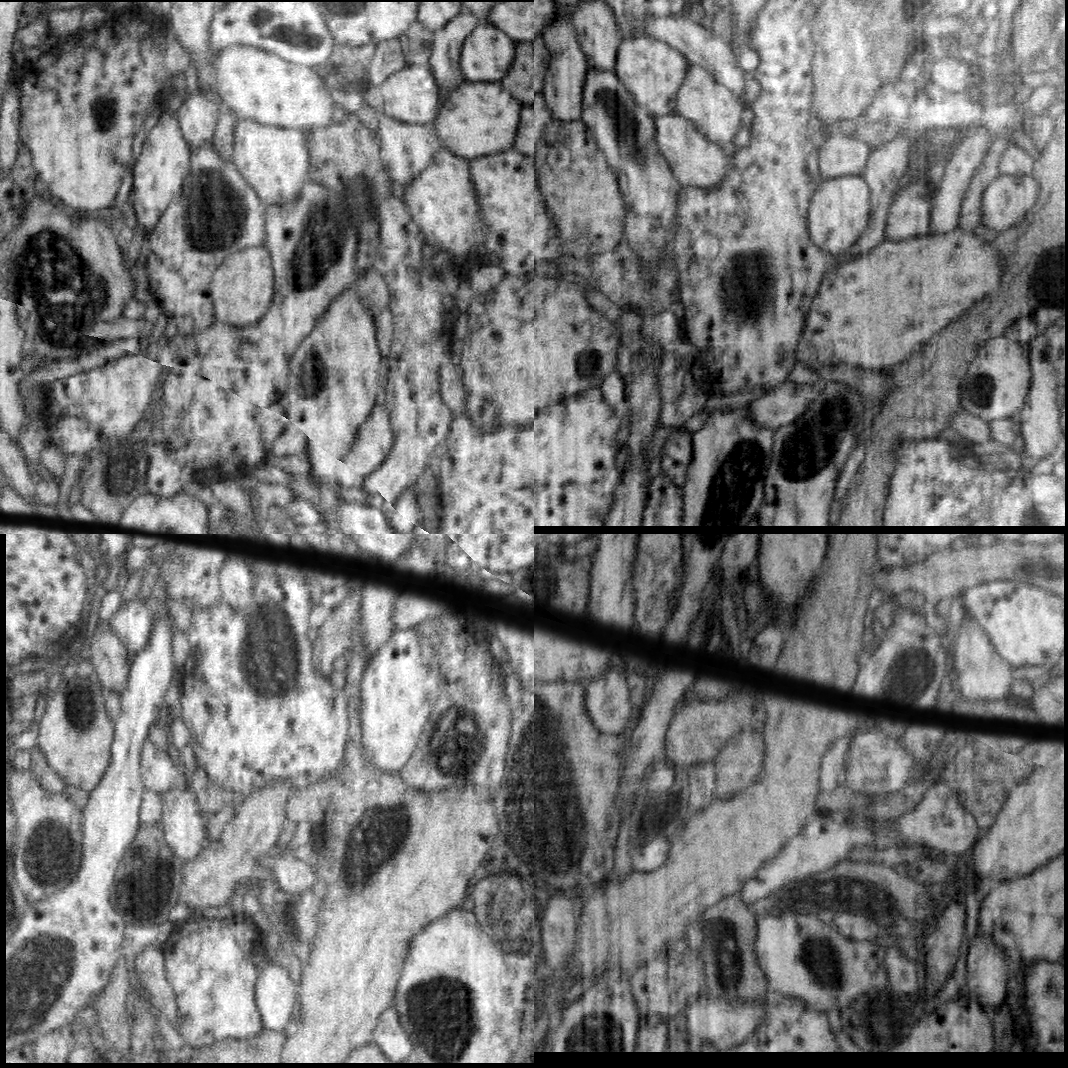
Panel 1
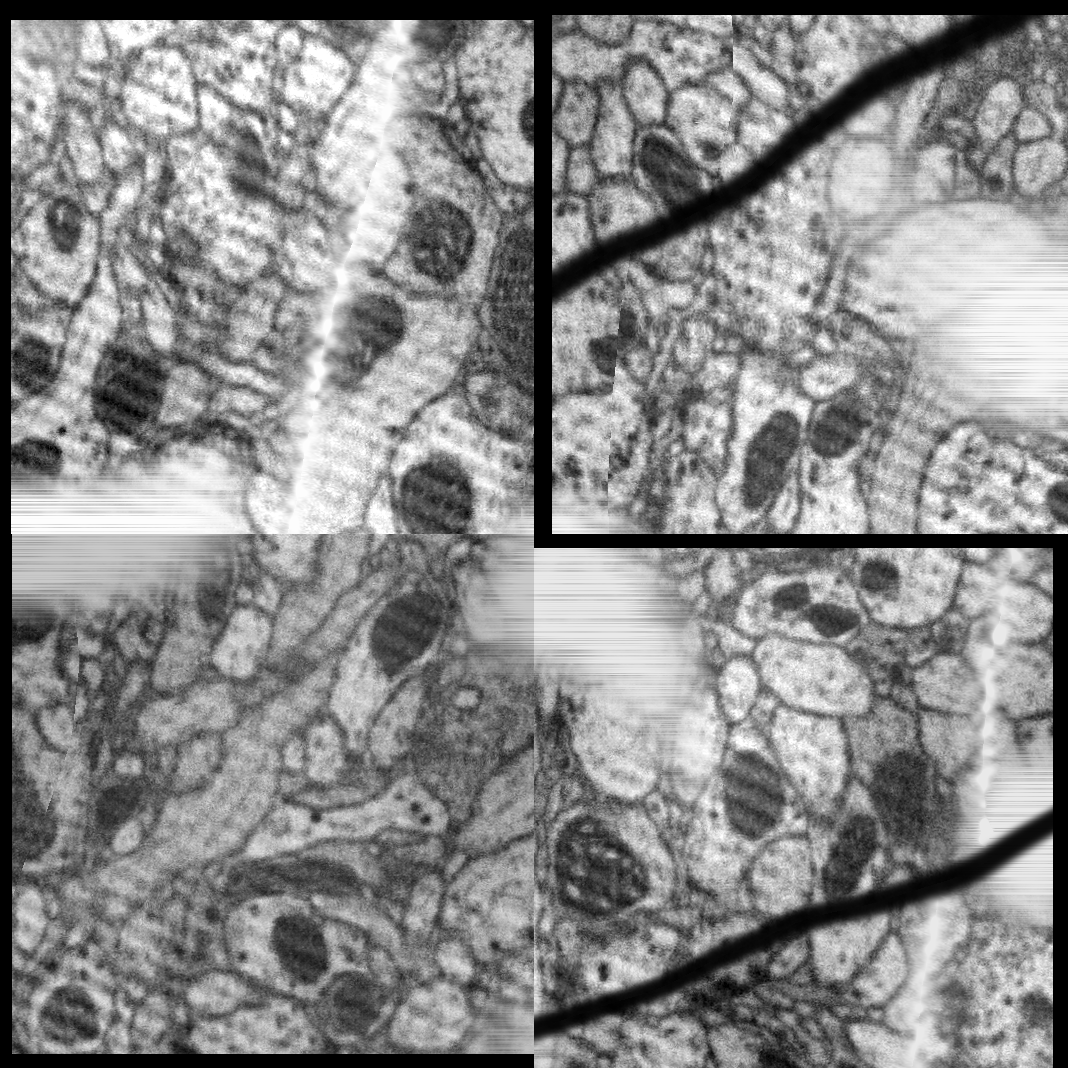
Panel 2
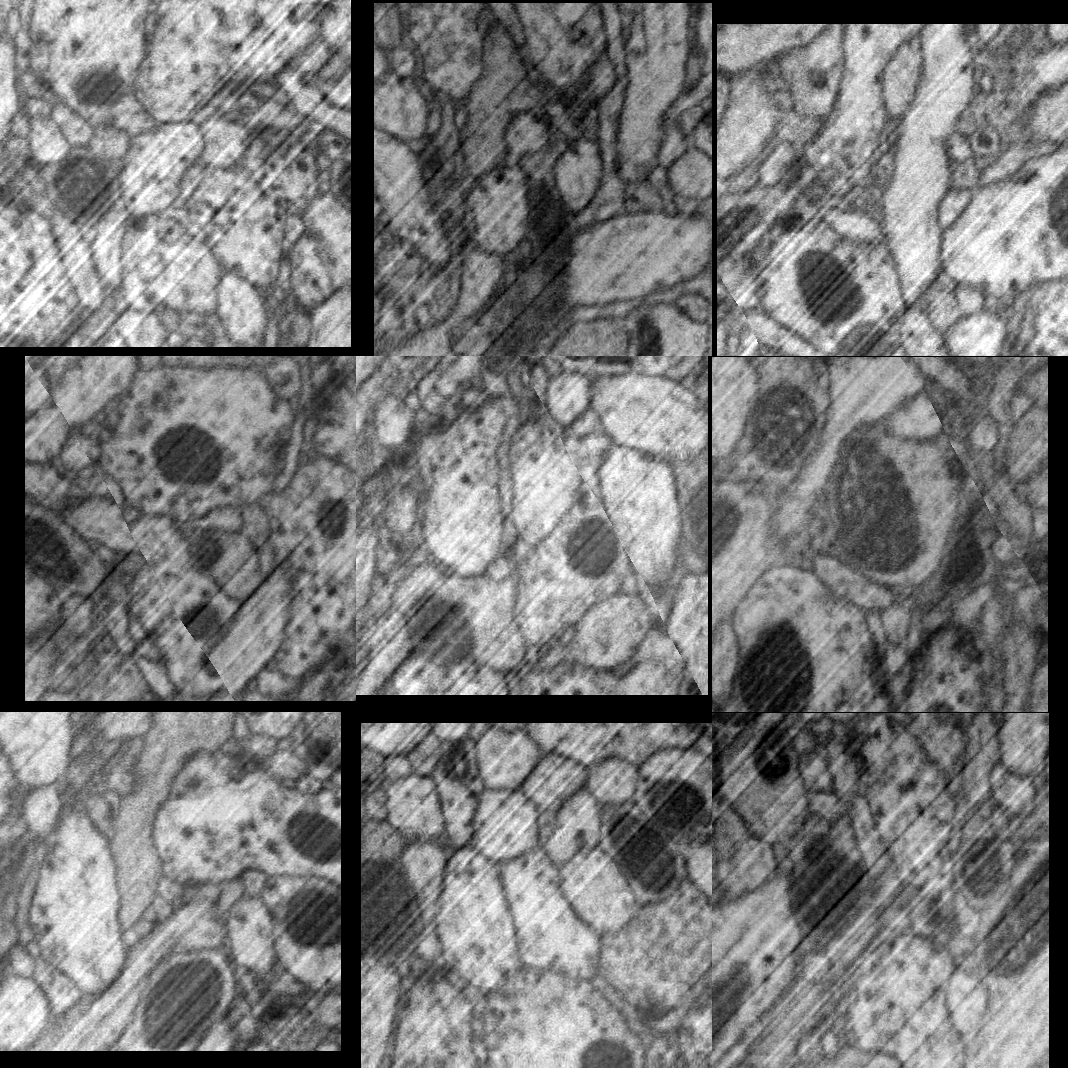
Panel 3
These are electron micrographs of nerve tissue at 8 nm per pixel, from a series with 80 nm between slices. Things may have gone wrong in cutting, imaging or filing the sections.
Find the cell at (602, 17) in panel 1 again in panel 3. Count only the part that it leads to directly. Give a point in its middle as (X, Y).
(612, 781)

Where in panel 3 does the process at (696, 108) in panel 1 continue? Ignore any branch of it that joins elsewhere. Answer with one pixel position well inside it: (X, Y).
(395, 104)

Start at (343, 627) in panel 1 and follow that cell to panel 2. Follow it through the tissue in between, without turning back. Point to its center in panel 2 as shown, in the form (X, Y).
(291, 195)

